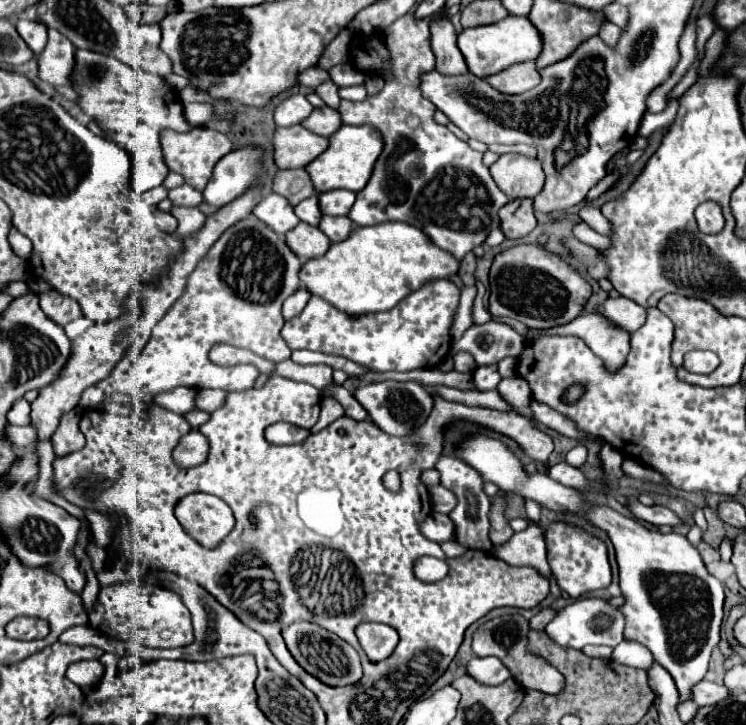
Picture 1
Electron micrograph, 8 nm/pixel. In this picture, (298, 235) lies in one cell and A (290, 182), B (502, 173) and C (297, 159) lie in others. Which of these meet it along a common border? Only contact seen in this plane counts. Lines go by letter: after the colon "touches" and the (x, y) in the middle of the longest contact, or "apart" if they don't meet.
A: apart
B: apart
C: apart

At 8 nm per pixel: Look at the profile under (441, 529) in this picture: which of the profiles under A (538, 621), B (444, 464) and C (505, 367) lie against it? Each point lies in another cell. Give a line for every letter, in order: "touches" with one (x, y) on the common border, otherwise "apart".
A: apart
B: touches (453, 526)
C: apart

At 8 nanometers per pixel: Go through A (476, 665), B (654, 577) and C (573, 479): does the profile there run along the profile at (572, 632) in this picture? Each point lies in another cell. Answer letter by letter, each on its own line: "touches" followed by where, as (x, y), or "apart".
A: apart
B: touches (623, 622)
C: apart

